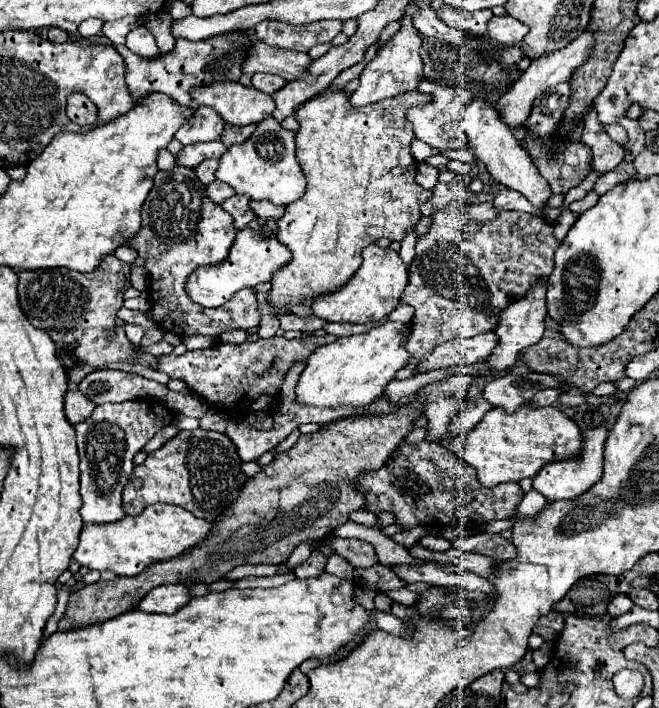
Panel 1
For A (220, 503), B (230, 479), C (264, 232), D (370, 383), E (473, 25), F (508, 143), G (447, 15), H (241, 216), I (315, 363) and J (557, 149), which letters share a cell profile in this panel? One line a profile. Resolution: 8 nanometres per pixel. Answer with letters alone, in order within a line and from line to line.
A B
C
D I
E G
F
H
J

